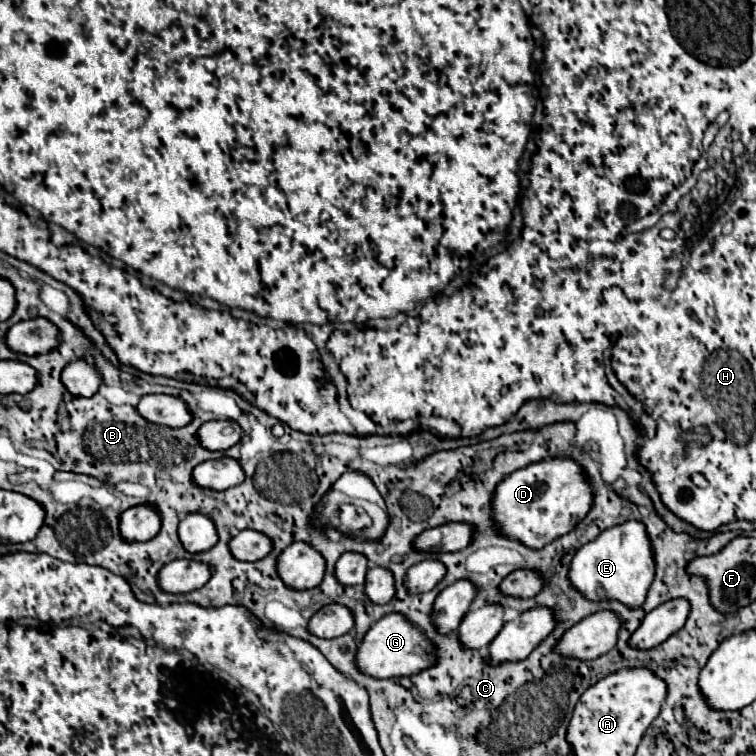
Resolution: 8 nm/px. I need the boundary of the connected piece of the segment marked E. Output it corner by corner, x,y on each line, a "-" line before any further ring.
637,520
607,528
593,542
579,548
567,574
571,586
587,596
587,600
619,600
627,608
639,608
643,604
653,576
655,560
651,552
651,540
647,538
645,526

